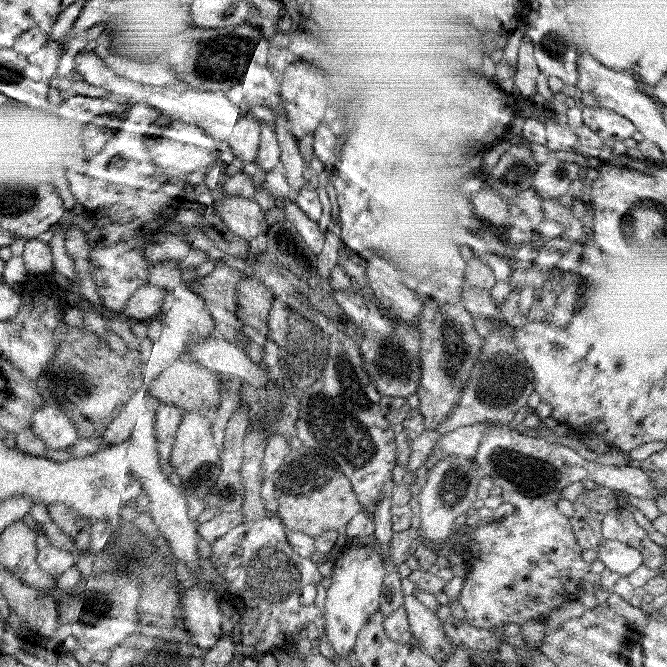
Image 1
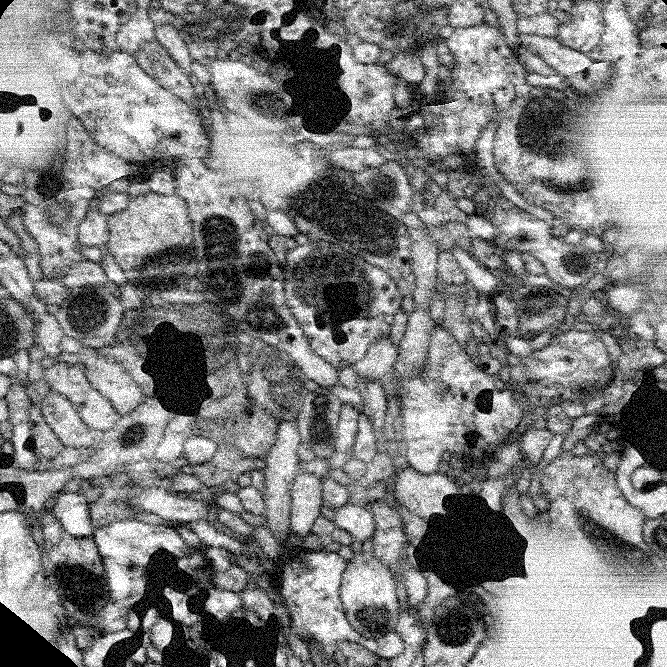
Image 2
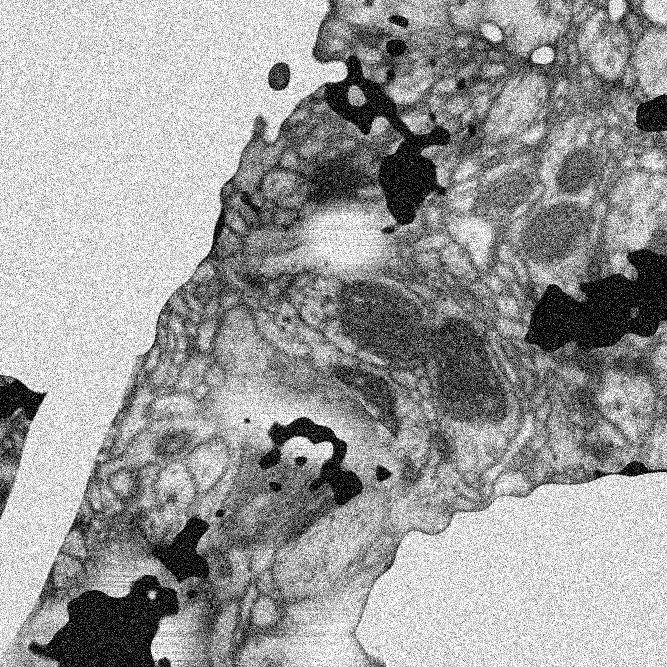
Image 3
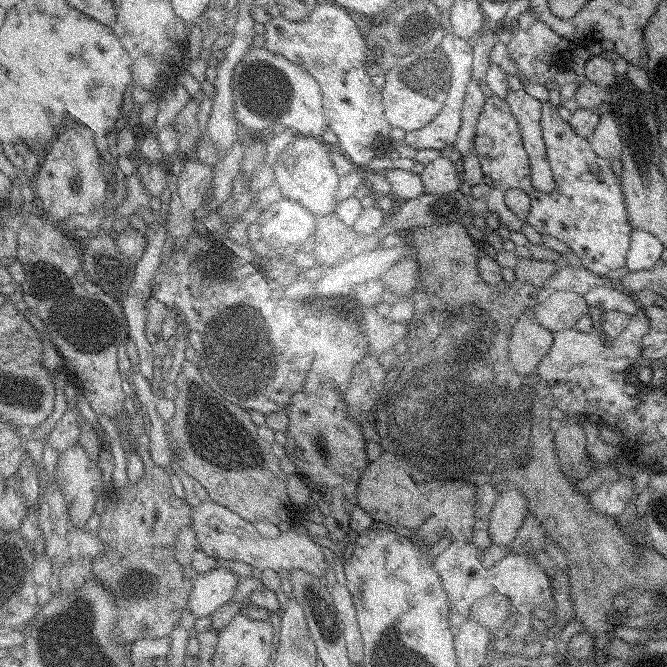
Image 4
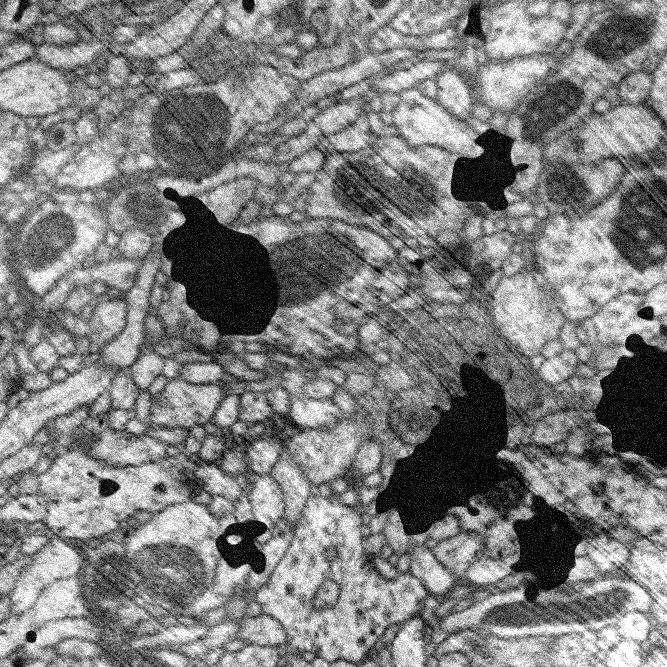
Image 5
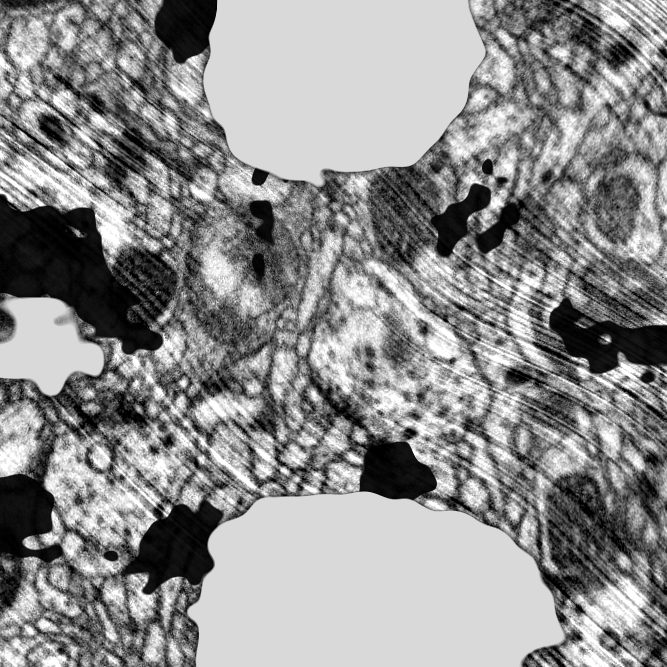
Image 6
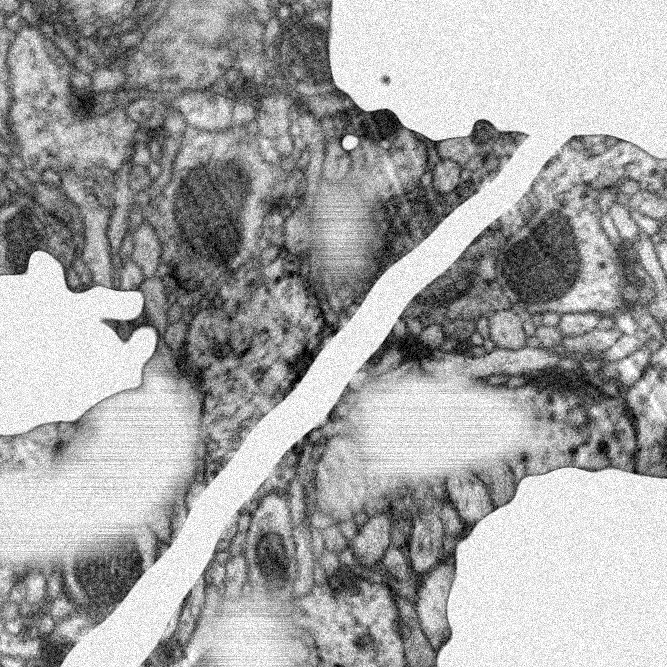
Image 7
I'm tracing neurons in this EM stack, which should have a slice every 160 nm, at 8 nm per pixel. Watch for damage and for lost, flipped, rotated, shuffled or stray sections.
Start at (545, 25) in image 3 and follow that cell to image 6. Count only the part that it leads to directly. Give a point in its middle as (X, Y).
(637, 615)

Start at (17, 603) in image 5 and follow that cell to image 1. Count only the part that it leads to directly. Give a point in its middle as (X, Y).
(218, 7)

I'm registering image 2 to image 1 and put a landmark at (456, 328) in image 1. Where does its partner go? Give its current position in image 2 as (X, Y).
(388, 252)

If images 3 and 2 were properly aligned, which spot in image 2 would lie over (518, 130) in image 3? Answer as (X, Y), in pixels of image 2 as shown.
(580, 344)

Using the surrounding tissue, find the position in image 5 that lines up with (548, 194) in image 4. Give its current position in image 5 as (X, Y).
(341, 593)

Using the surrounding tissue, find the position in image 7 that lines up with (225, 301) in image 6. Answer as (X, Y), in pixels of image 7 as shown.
(449, 289)

